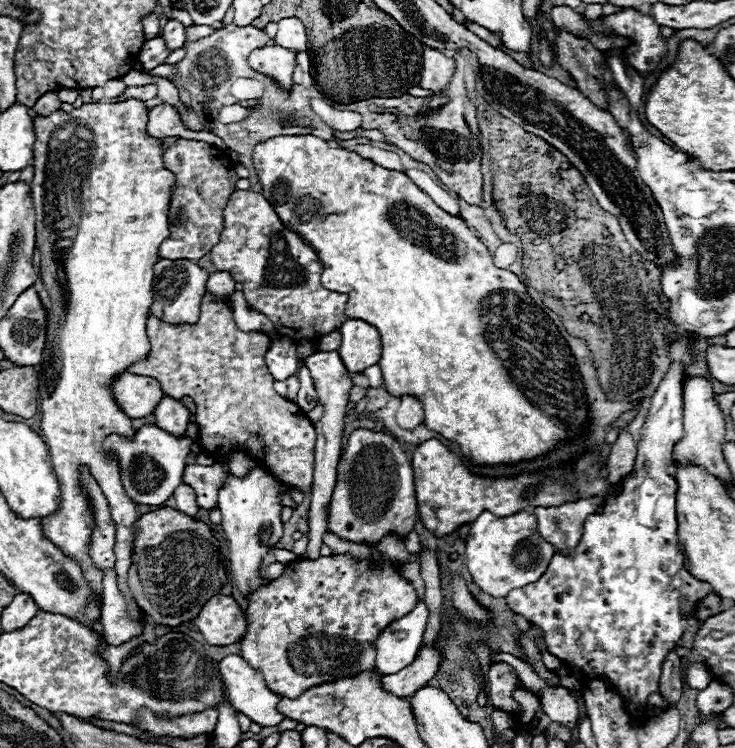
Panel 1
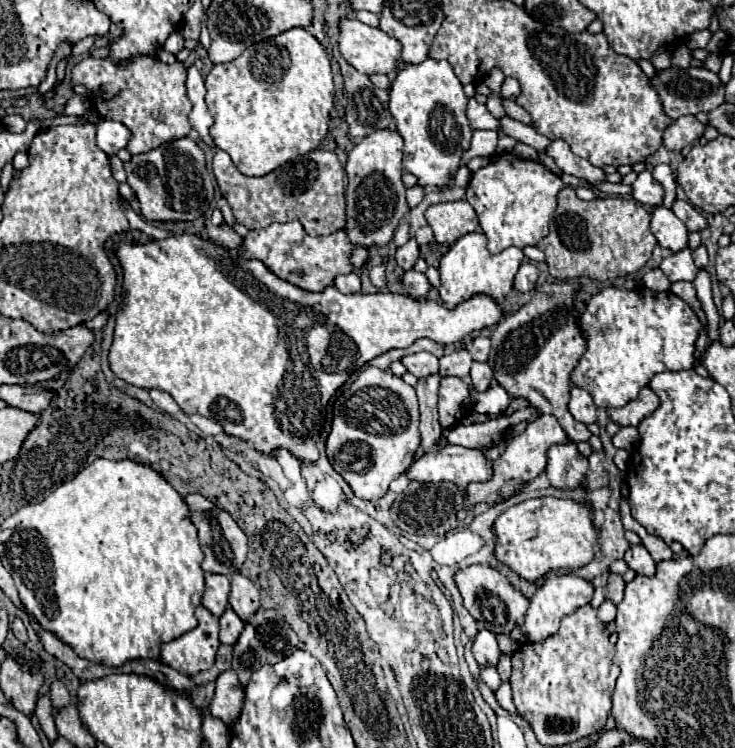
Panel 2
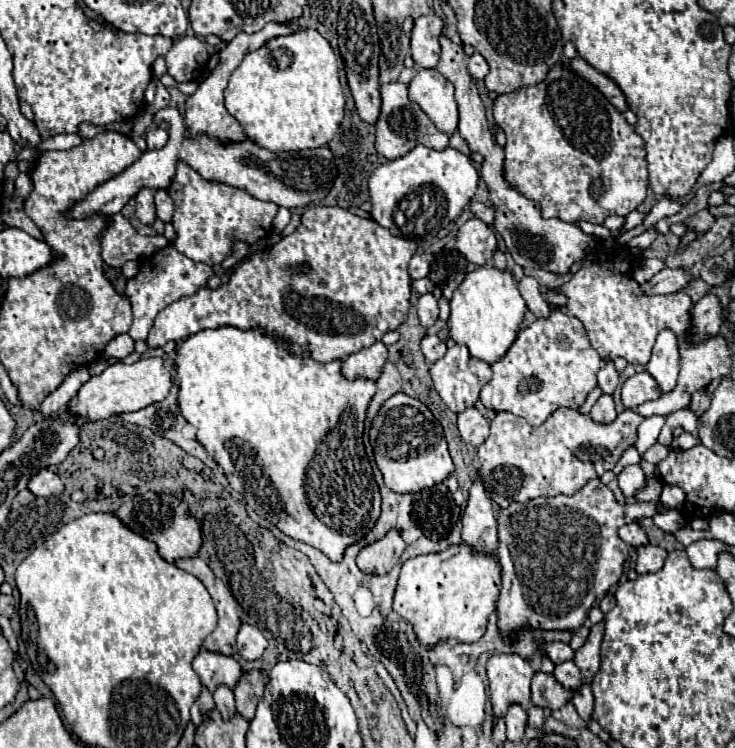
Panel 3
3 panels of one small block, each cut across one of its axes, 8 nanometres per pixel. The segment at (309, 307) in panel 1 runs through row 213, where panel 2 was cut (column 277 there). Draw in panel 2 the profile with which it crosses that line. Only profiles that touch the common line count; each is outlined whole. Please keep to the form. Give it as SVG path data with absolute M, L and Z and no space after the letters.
M298 220L286 224L270 224L262 230L250 230L250 234L244 238L244 258L262 260L278 278L296 284L308 292L322 292L338 274L352 272L354 268L348 262L352 248L354 246L342 230L330 236L312 238L304 232Z

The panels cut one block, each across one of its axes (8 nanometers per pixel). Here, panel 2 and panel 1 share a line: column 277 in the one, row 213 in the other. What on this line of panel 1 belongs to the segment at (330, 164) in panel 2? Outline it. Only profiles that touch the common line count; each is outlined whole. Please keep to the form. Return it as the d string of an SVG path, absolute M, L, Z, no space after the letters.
M180 138L176 140L162 156L164 166L174 172L176 176L176 190L170 202L170 214L168 214L168 222L170 222L170 236L168 240L164 240L160 244L160 258L168 258L168 260L200 260L202 256L206 256L214 244L218 244L220 232L224 228L224 218L222 218L222 210L226 206L226 200L230 198L230 194L236 190L234 184L238 180L236 172L234 172L234 164L228 158L228 154L208 142L198 142L198 140L186 140Z

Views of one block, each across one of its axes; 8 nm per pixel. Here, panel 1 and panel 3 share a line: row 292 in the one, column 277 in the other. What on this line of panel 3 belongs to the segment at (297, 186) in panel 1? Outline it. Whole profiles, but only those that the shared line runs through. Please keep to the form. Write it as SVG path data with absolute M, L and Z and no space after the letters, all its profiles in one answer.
M222 326L218 330L202 330L202 332L186 338L176 352L176 368L178 368L178 380L180 380L180 394L178 394L180 412L192 426L196 426L198 442L216 458L218 466L222 466L230 486L246 498L246 504L260 518L270 520L286 536L318 548L332 562L340 562L344 556L344 550L348 546L360 542L374 528L376 520L380 518L380 490L374 480L372 466L370 466L370 460L368 460L364 444L362 444L366 408L368 408L372 396L376 394L376 382L370 382L364 378L356 378L354 382L350 382L340 374L340 364L342 364L340 360L322 364L312 358L294 358L288 354L286 346L278 344L278 340L274 340L274 338L268 338L266 334L262 334L262 330L240 330L234 326Z

